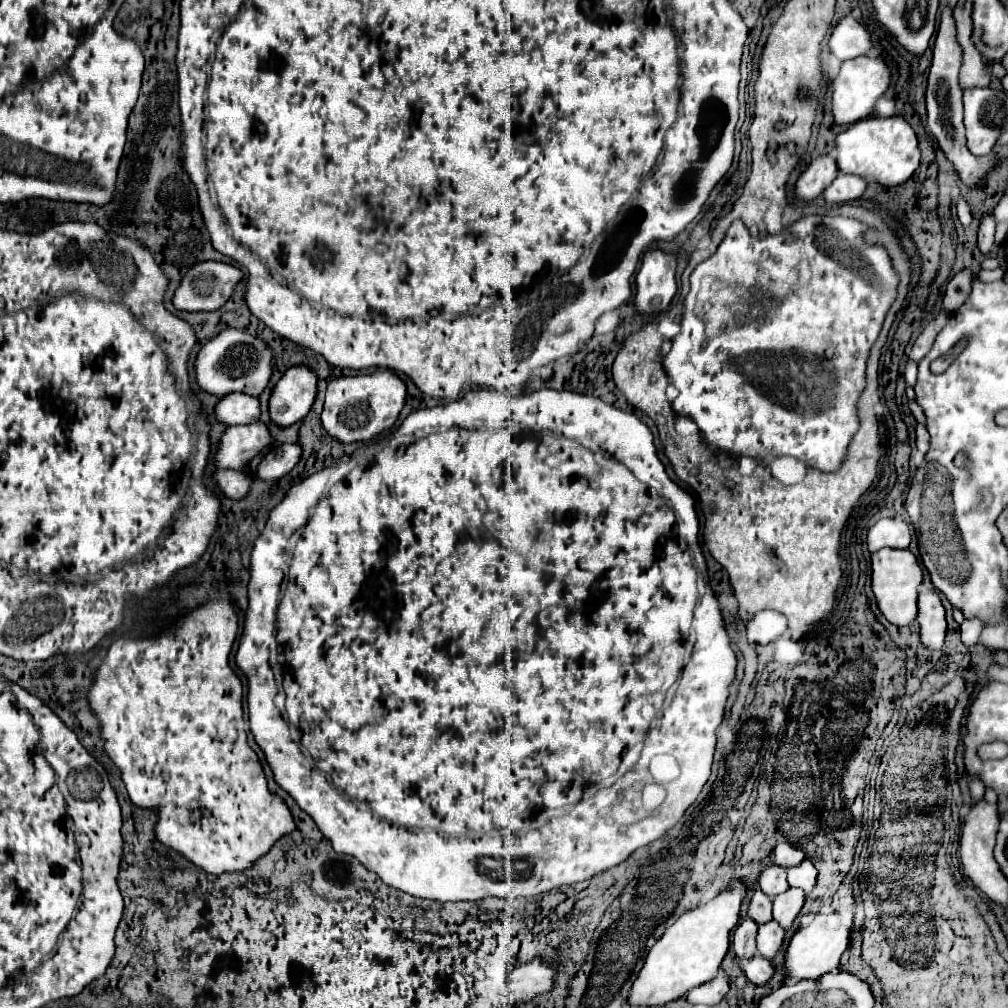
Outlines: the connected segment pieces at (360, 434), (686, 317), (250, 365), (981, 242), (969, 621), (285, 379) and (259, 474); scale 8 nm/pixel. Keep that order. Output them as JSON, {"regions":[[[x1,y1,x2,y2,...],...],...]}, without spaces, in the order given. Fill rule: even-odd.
{"regions":[[[376,370,372,374,342,376,328,384,322,412,324,430,340,444,368,442,392,428,406,398,406,386,392,370]],[[806,216,774,236,754,238,746,230,746,226,738,220,728,228,726,238,718,246,716,254,696,266,696,270,690,276,692,288,684,302,686,310,682,314,682,330,672,340,672,350,668,354,664,354,664,368,666,368,666,374,672,378,672,386,680,392,678,398,672,402,674,412,690,416,696,422,696,426,700,428,700,432,704,434,704,440,708,444,712,444,732,456,736,454,736,458,740,458,744,454,748,454,752,458,770,458,770,456,788,454,788,456,794,456,794,458,806,462,812,468,818,468,818,470,832,472,840,466,840,462,846,454,848,442,850,442,852,434,858,430,856,402,858,402,860,390,864,386,866,356,870,352,870,346,878,338,884,316,896,298,896,286,898,286,898,276,890,264,886,250,882,246,866,244,862,240,864,230,866,230,866,226,862,222,844,218,844,216],[800,260,808,260,808,266,810,266,808,282,800,282,800,272,790,270,790,264,794,264,794,268,796,268]],[[226,328,200,348,194,362,194,372,196,384,208,394,226,396,232,392,242,392,258,396,266,388,272,374,272,350,256,336,236,328]],[[982,214,978,228,978,248,988,255,992,244,995,244,996,222,990,214]],[[964,618,964,622,960,624,960,632,962,632,962,642,972,648,976,644,980,644,980,628,982,628,982,620,980,618]],[[304,366,290,368,274,386,268,402,270,422,288,428,300,422,316,398,316,376]],[[282,444,282,446,274,446,266,458,258,464,256,470,256,478,260,480,278,480,282,476,286,476,298,462,302,454,302,448,296,444]]]}

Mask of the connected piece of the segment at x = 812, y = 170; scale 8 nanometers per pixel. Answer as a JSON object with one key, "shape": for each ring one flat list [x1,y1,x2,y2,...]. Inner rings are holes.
{"shape":[[820,156,810,162,810,166,800,174,794,186,794,196,798,200,814,200,830,182,838,176,838,168,832,158]]}

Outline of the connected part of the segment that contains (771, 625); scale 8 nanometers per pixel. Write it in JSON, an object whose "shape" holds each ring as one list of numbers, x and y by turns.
{"shape":[[760,610,746,622,746,638,754,644,768,644,782,636,786,630,786,618,774,610]]}

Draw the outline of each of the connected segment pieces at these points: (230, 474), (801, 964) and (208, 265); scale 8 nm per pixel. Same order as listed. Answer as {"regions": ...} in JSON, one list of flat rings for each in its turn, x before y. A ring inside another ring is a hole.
{"regions":[[[216,470,212,478,214,478,218,490,232,500,246,496,250,482,252,482,252,478,248,474,238,472,238,470]],[[818,914,810,926,798,928,796,934,790,938,790,944,786,948,784,956,784,968,788,978,798,980,818,980,824,974,832,972,840,964,842,952,848,948,850,942,850,928,840,922,838,914]],[[198,262,184,276,174,290,172,304,176,310,202,312,218,310,230,298,234,286,242,280,240,268,226,262]]]}

